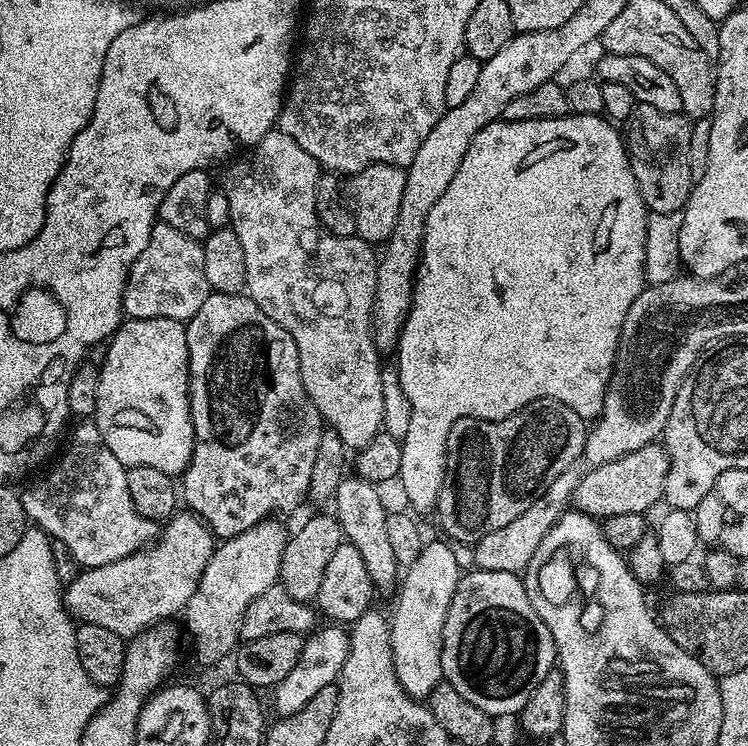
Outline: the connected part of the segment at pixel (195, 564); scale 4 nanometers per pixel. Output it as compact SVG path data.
M177 511L172 519L163 525L156 539L139 548L134 554L118 562L106 562L106 566L77 571L77 576L69 584L67 581L63 589L64 607L73 621L80 624L103 626L125 638L136 637L148 628L171 621L171 616L179 617L183 613L186 602L190 602L190 598L198 590L200 575L202 570L206 570L206 562L210 562L213 551L214 537L207 524L200 517L193 516L191 511Z

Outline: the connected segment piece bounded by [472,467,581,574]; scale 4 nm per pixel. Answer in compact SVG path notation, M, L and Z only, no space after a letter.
M570 467L562 474L558 474L558 478L550 482L546 494L537 498L525 512L518 514L514 522L506 522L506 526L498 530L490 530L490 534L476 541L472 549L476 559L475 567L482 572L498 570L499 572L523 573L528 567L530 558L534 558L538 546L546 538L546 534L560 521L561 516L565 515L566 509L571 505L572 495L581 477L581 473L576 471L575 467Z

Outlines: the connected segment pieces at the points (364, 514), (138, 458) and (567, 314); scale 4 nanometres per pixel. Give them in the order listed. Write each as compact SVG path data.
M345 475L344 481L338 486L334 497L334 515L344 531L347 543L362 554L366 561L366 571L370 574L370 582L377 593L395 593L398 588L398 573L401 571L400 563L394 558L394 546L390 546L390 530L386 530L386 518L389 509L384 508L384 500L380 497L381 489L363 480L358 475Z
M174 318L125 319L103 349L104 361L99 361L98 406L94 423L104 439L104 445L128 468L154 466L167 476L176 478L192 457L192 415L188 405L188 351L186 330Z
M569 114L567 116L559 116L558 118L546 118L545 120L505 120L501 118L491 124L487 124L482 130L478 130L478 134L474 134L474 138L462 158L462 166L458 166L458 174L454 174L454 179L450 182L450 186L446 186L442 198L438 198L438 202L434 202L434 210L430 210L430 214L424 223L424 241L420 247L421 265L416 269L416 282L412 289L412 305L408 311L406 322L402 326L400 341L396 343L394 349L394 357L396 356L396 372L394 372L394 376L395 379L400 381L402 394L406 394L406 398L410 402L410 426L400 440L402 466L400 467L398 485L400 484L401 490L404 491L404 496L408 499L409 504L407 504L407 507L413 513L421 514L420 512L428 511L431 513L435 509L438 502L438 494L442 490L442 482L444 481L444 447L448 445L448 431L450 426L454 426L454 422L458 422L458 418L501 420L518 410L522 410L526 405L535 400L557 400L562 402L566 406L570 406L570 410L574 410L574 414L578 414L586 422L595 421L596 417L599 416L604 405L604 395L608 392L608 383L612 377L612 369L616 367L616 351L618 350L618 338L622 334L622 322L626 322L626 314L630 314L630 306L634 306L634 298L638 298L638 294L643 292L646 287L644 259L646 258L646 226L648 225L650 213L648 207L642 202L642 194L638 190L638 182L634 178L634 170L628 161L628 150L624 147L623 135L619 131L616 133L616 128L617 125L603 115L585 116Z

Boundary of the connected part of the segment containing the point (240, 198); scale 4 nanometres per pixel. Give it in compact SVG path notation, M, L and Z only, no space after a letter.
M279 130L267 132L257 144L252 145L250 150L245 151L236 159L227 165L229 168L224 172L222 191L230 202L230 226L234 230L234 234L238 234L238 242L242 242L242 254L246 254L246 282L244 283L246 295L255 302L258 310L262 310L262 314L266 314L266 318L274 318L274 322L278 322L278 326L285 328L294 338L294 346L298 346L298 362L300 363L304 395L310 397L314 402L314 406L320 411L320 419L338 433L345 448L359 450L370 446L372 439L380 433L384 426L382 386L386 379L385 373L380 373L382 356L376 351L376 343L372 337L372 304L376 285L377 253L374 251L373 245L360 236L335 236L321 226L316 213L316 184L322 179L322 169L317 160L310 158L310 154L306 154L306 150L302 150L302 146L298 146L298 142L294 142L294 138L290 138Z

